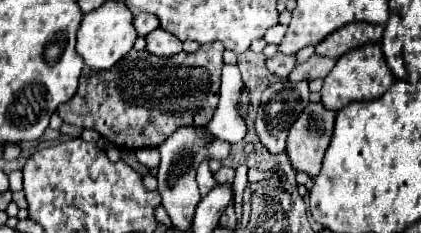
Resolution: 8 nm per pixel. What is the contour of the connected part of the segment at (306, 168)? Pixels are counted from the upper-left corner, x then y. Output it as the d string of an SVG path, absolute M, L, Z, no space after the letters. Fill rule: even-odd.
M308 104L306 110L292 124L286 152L296 170L308 176L318 176L324 152L330 144L336 112L324 110L322 104Z

